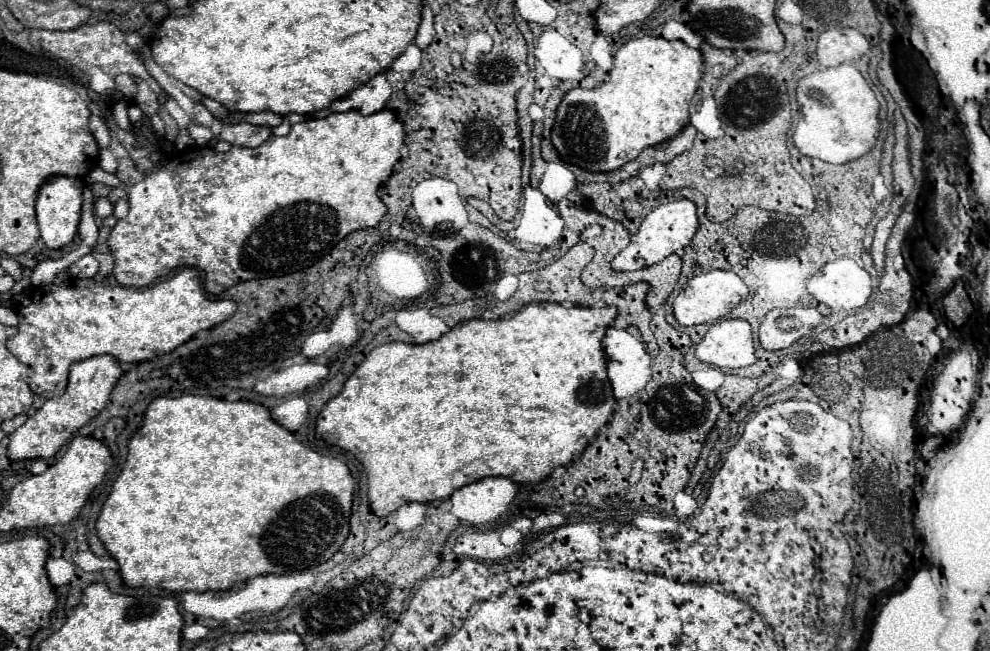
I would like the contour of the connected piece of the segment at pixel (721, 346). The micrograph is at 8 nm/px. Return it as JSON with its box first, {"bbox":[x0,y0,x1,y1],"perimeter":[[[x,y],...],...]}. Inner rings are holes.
{"bbox":[694,319,756,369],"perimeter":[[[720,319],[696,345],[694,355],[710,365],[722,369],[748,367],[756,361],[752,347],[750,323],[742,319]]]}

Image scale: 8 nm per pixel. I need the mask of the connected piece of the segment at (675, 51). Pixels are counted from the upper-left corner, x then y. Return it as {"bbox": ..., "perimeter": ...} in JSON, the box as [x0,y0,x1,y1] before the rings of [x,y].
{"bbox":[550,37,702,173],"perimeter":[[[640,37],[624,43],[616,55],[608,79],[594,89],[572,89],[564,95],[556,109],[556,121],[550,141],[558,157],[592,173],[608,173],[634,161],[646,147],[656,147],[676,137],[690,121],[688,103],[694,97],[702,77],[702,55],[682,41],[666,41],[662,37]]]}

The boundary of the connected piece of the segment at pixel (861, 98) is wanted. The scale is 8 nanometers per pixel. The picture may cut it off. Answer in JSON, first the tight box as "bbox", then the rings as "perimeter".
{"bbox":[792,63,878,163],"perimeter":[[[842,63],[802,77],[796,85],[796,101],[800,119],[792,141],[804,157],[816,157],[826,163],[848,163],[874,147],[878,133],[878,101],[854,65]]]}

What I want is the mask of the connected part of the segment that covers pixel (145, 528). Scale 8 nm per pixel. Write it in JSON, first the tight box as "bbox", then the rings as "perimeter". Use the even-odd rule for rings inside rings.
{"bbox":[96,395,354,593],"perimeter":[[[182,395],[182,397],[156,397],[144,417],[142,427],[128,441],[128,457],[122,473],[116,477],[108,499],[102,505],[100,517],[96,521],[96,533],[104,543],[106,551],[118,561],[120,575],[128,587],[160,587],[174,593],[184,591],[222,591],[230,589],[236,583],[246,579],[264,575],[264,573],[290,573],[316,567],[328,561],[346,541],[348,535],[348,519],[352,509],[352,491],[354,479],[350,477],[348,467],[334,459],[320,455],[294,439],[288,429],[282,429],[276,421],[272,421],[266,407],[252,401],[222,401],[214,397],[198,397],[198,395]]]}

